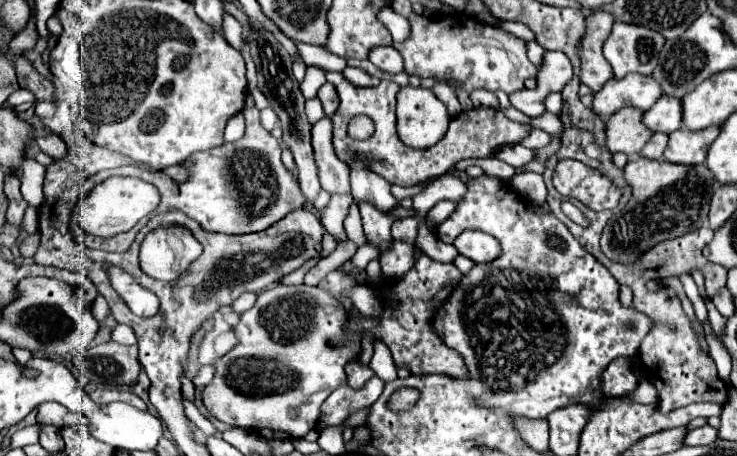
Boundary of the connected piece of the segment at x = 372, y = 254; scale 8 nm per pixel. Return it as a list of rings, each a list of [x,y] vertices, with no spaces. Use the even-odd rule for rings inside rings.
[[[364,245],[358,247],[355,255],[351,258],[352,263],[365,270],[367,264],[375,258],[378,258],[380,254],[379,249],[374,245]]]

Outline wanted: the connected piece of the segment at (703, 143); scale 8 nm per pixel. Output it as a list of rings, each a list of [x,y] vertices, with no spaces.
[[[710,126],[698,132],[688,128],[670,134],[670,142],[664,150],[664,158],[676,164],[702,164],[706,160],[708,146],[718,138],[720,126]]]

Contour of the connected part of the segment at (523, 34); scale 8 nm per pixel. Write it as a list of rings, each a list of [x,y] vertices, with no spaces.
[[[500,21],[497,27],[512,33],[526,42],[535,40],[534,33],[524,24],[519,22]]]

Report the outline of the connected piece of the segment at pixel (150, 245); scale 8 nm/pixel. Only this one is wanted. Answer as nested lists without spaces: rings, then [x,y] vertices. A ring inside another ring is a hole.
[[[162,226],[152,230],[140,246],[140,268],[156,280],[178,278],[198,256],[202,244],[184,226]]]

